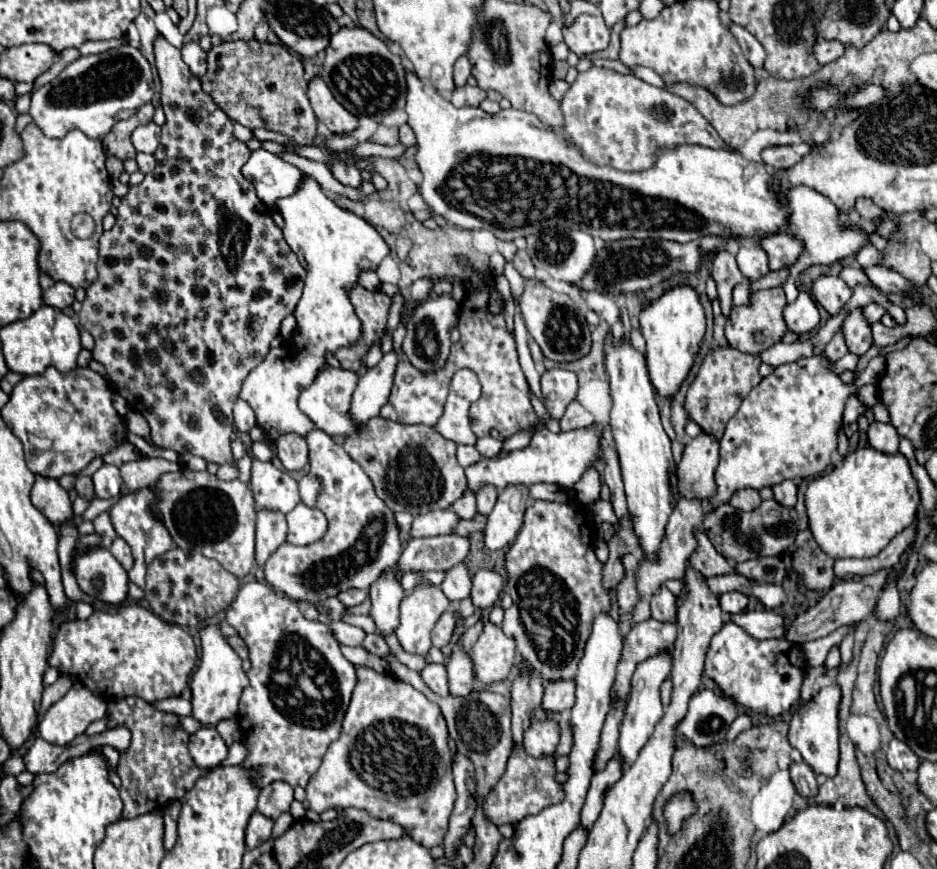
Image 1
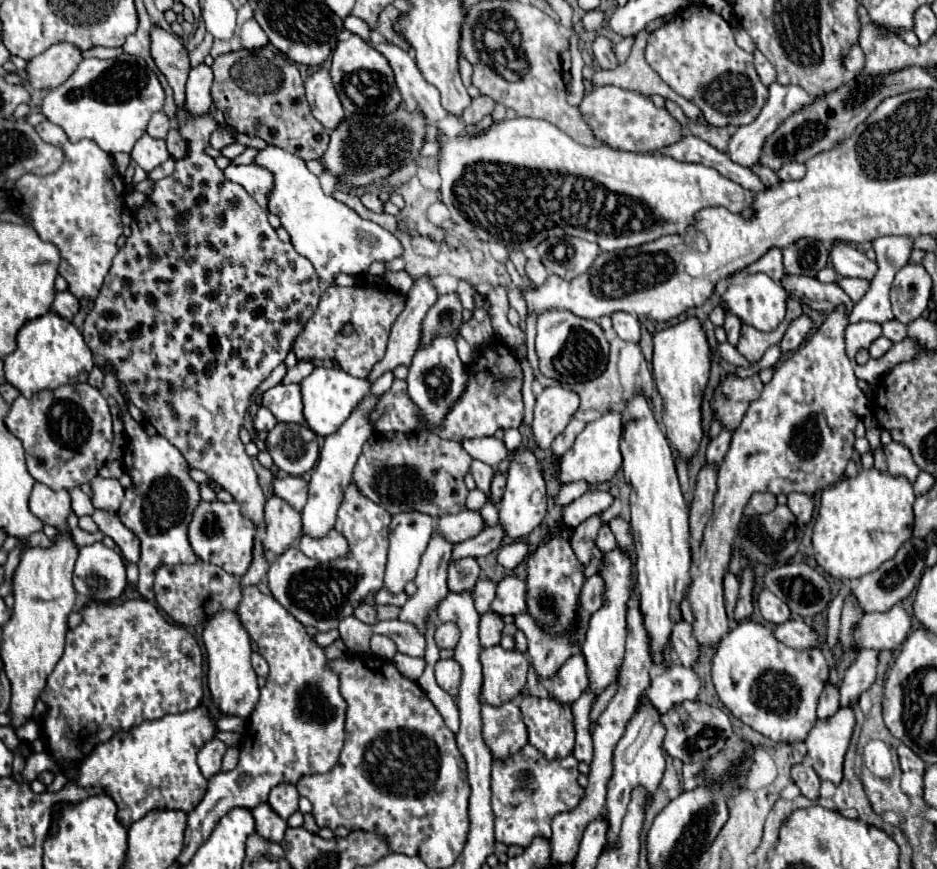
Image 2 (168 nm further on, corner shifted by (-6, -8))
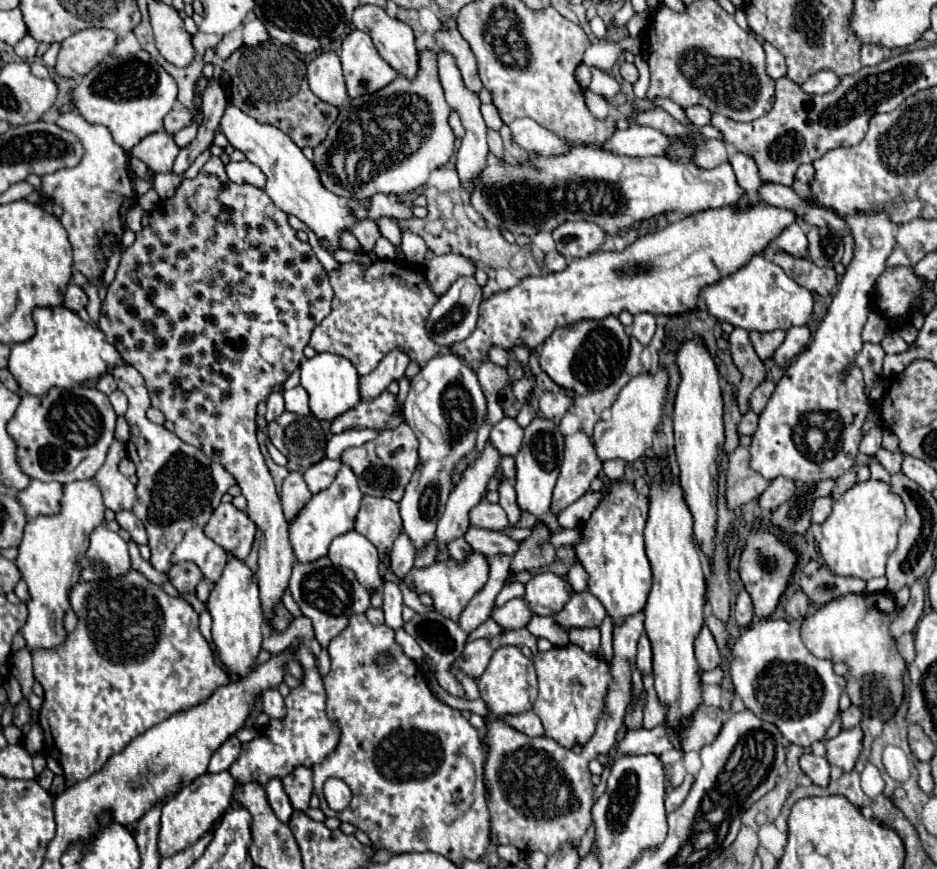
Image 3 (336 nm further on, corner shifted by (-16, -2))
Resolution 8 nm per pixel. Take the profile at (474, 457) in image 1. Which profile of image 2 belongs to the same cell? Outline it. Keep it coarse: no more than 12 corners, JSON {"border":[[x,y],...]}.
{"border":[[474,460],[470,472],[476,488],[490,498],[494,470]]}

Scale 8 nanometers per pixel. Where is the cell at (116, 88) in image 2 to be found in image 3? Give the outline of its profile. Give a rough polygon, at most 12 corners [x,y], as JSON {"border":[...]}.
{"border":[[106,56],[70,90],[130,152],[162,130],[176,82],[154,60]]}

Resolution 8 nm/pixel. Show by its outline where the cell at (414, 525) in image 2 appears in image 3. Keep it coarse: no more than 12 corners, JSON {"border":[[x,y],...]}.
{"border":[[456,352],[412,378],[404,418],[422,462],[400,500],[416,550],[434,540],[486,396]]}

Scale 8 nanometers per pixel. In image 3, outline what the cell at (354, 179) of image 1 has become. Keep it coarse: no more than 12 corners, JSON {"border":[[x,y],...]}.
{"border":[[398,196],[370,198],[368,218],[412,218],[412,210]]}

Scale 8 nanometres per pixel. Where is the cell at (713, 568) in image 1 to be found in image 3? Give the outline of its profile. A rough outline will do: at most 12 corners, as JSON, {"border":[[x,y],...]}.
{"border":[[746,590],[736,596],[738,626],[748,626],[754,612]]}

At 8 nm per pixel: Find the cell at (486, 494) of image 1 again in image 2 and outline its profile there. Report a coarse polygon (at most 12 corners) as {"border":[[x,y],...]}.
{"border":[[494,474],[490,502],[498,504],[506,486],[504,474]]}

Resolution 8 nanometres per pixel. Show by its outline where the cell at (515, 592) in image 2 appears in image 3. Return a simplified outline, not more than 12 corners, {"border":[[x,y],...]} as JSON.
{"border":[[552,572],[526,582],[524,600],[534,614],[556,614],[570,592]]}

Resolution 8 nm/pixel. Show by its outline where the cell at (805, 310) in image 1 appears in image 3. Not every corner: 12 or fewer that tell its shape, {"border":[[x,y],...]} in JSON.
{"border":[[808,326],[790,328],[774,360],[786,366],[810,340]]}

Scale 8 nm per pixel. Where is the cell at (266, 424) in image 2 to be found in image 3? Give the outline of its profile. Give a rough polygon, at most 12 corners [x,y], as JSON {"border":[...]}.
{"border":[[282,392],[268,396],[266,422],[270,424],[276,416],[284,414]]}

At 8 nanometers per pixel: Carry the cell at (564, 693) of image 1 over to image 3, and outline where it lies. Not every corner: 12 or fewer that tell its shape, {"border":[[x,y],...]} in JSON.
{"border":[[598,628],[568,632],[570,642],[596,656],[600,648]]}

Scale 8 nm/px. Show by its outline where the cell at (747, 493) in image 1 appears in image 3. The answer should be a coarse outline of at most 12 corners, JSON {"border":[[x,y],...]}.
{"border":[[774,478],[760,494],[764,512],[784,504],[796,486],[792,480]]}

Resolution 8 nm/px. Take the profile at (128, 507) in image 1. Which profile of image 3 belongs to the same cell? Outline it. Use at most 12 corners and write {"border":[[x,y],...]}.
{"border":[[134,366],[112,376],[130,402],[132,512],[150,564],[190,560],[206,602],[228,554],[204,536],[234,484],[224,466],[146,418]]}

